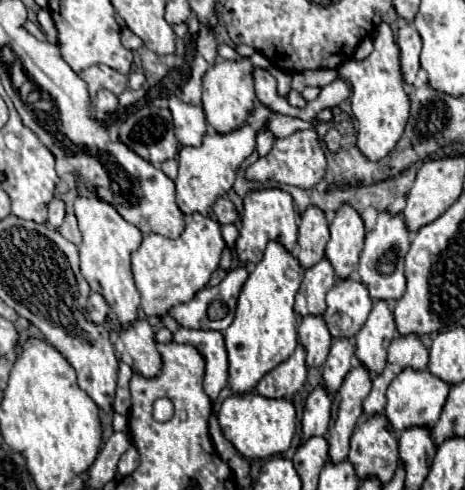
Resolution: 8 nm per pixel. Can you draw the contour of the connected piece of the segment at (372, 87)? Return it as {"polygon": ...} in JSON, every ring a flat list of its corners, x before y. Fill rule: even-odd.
{"polygon":[[381,23,377,27,377,37,373,39,373,43,375,49,367,59,349,59,337,67,337,73,353,85,351,107,355,119,359,121,357,147,369,161,379,161,395,149,399,137,403,135,403,127,409,117,409,97,403,91,403,75,399,73,399,47,395,45,393,33,387,23]]}

